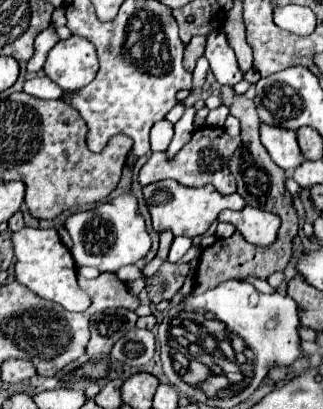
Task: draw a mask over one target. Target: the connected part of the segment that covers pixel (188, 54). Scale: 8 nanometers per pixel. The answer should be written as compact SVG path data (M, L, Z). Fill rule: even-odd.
M196 36L192 38L186 48L184 48L184 68L188 72L194 70L194 64L196 64L196 58L204 54L204 44L206 44L206 38L204 36Z

